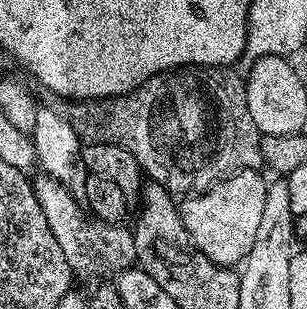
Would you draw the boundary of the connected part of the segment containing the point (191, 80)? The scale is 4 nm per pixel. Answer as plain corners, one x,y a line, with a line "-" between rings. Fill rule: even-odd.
184,67
163,71
149,77
137,89
124,95
111,95
107,99
65,99
41,86
36,86
33,94
42,106
50,107
61,121
67,122
69,129
73,129
84,144
108,143
133,153
144,172
175,197
202,193
212,183
236,171
263,167
259,144
261,136
257,125
253,125
253,117
249,117
247,88
244,80
226,67
-
154,112
159,115
159,155
155,155
151,137
147,136
147,119
151,119

